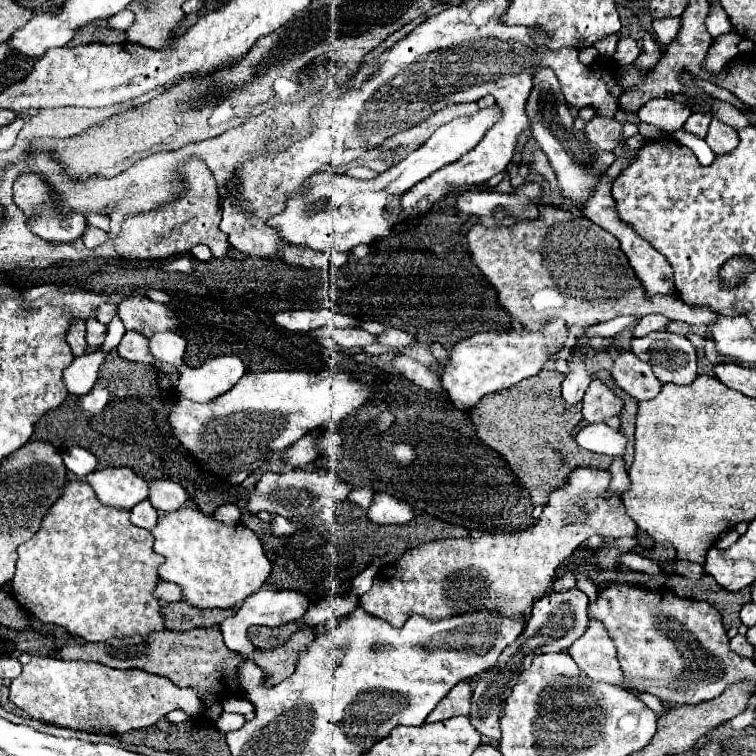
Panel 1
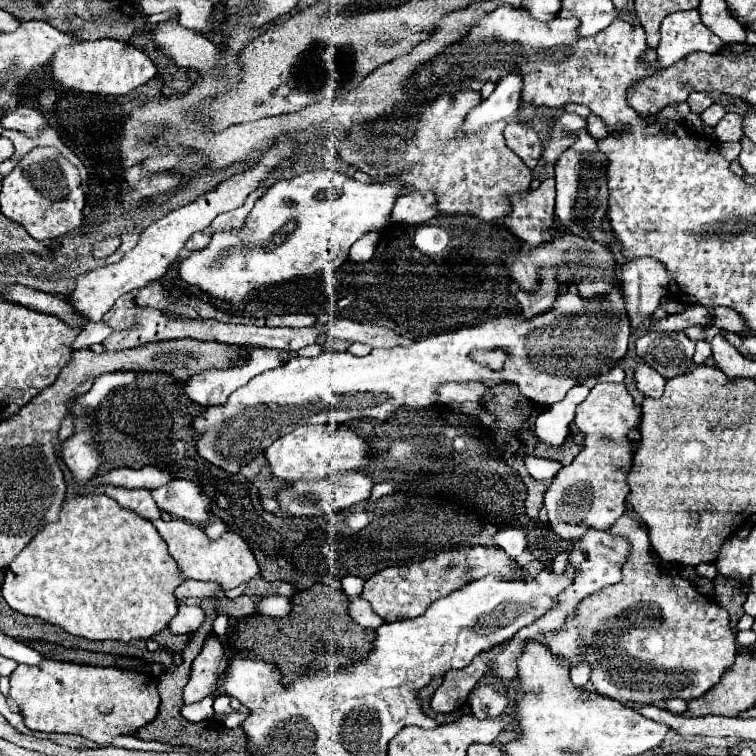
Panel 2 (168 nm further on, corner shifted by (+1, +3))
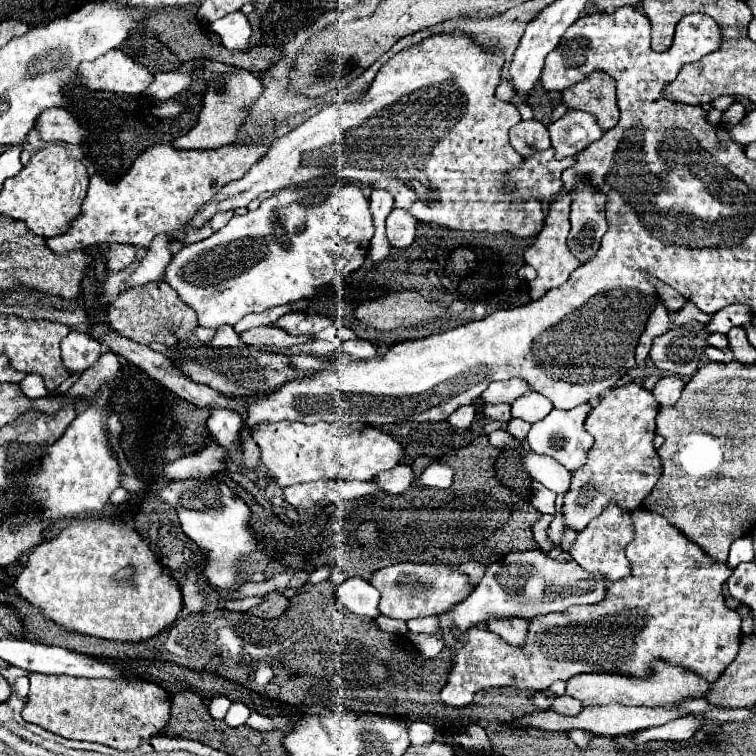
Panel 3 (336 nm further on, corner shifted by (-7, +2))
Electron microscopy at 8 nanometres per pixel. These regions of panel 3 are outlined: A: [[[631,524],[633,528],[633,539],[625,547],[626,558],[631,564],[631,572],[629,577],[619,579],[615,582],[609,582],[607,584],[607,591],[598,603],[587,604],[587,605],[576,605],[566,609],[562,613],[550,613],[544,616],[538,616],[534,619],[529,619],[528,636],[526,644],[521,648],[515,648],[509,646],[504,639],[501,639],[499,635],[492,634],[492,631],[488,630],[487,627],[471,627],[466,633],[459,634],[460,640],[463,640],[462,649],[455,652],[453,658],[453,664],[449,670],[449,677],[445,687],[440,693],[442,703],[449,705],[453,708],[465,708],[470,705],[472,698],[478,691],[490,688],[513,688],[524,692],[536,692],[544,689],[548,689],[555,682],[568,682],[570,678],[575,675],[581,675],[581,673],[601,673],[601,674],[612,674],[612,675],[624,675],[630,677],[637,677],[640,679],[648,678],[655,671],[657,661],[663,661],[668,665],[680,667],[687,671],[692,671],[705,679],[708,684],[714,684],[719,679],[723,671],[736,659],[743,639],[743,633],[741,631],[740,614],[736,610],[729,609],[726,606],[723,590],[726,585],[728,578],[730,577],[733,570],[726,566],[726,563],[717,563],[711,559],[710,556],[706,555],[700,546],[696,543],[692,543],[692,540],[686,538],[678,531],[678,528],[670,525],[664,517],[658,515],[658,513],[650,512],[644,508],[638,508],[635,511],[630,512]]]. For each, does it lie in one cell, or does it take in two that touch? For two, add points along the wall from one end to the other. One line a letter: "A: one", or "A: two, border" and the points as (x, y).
A: one

